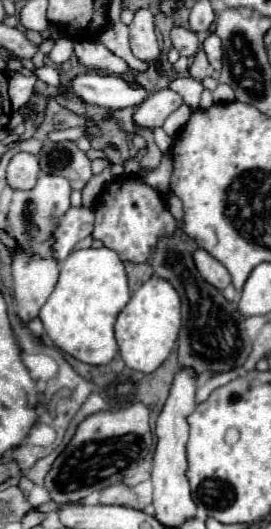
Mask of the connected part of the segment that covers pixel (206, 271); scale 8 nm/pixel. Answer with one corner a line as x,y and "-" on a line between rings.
197,248
197,250
193,252
193,260
195,260
197,272
201,274
201,278
203,278
205,282
209,282
211,286
223,290
223,288
227,288
227,286
231,284
231,276
229,276
227,268
225,268
219,260
215,260
209,252

